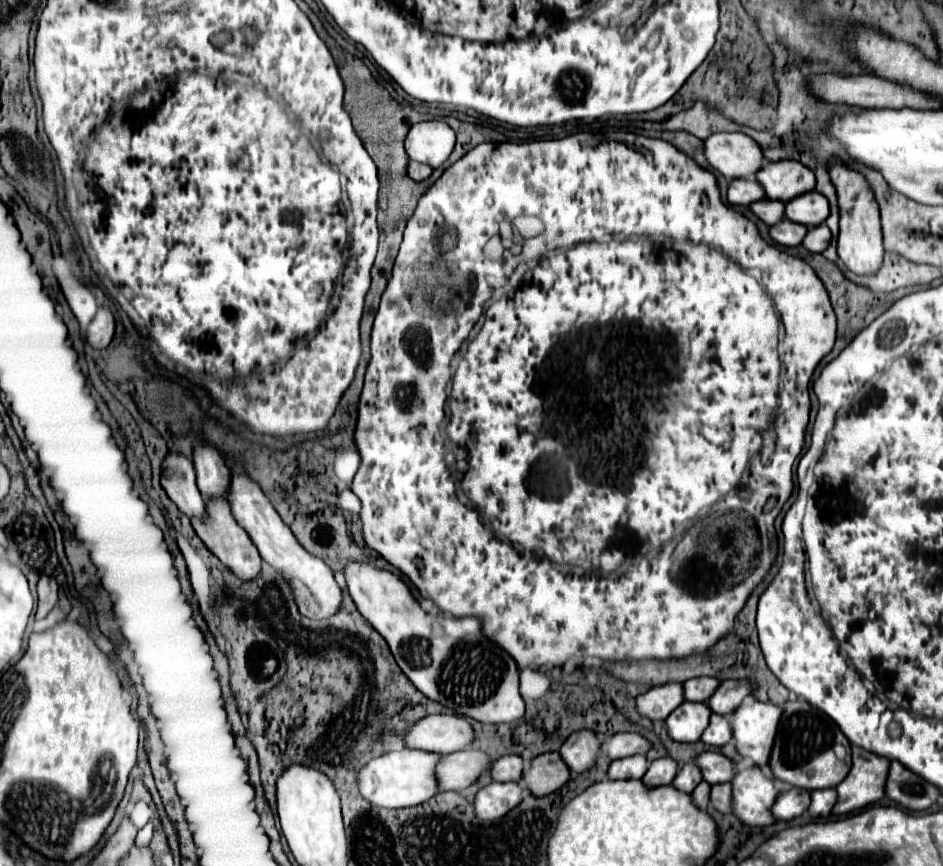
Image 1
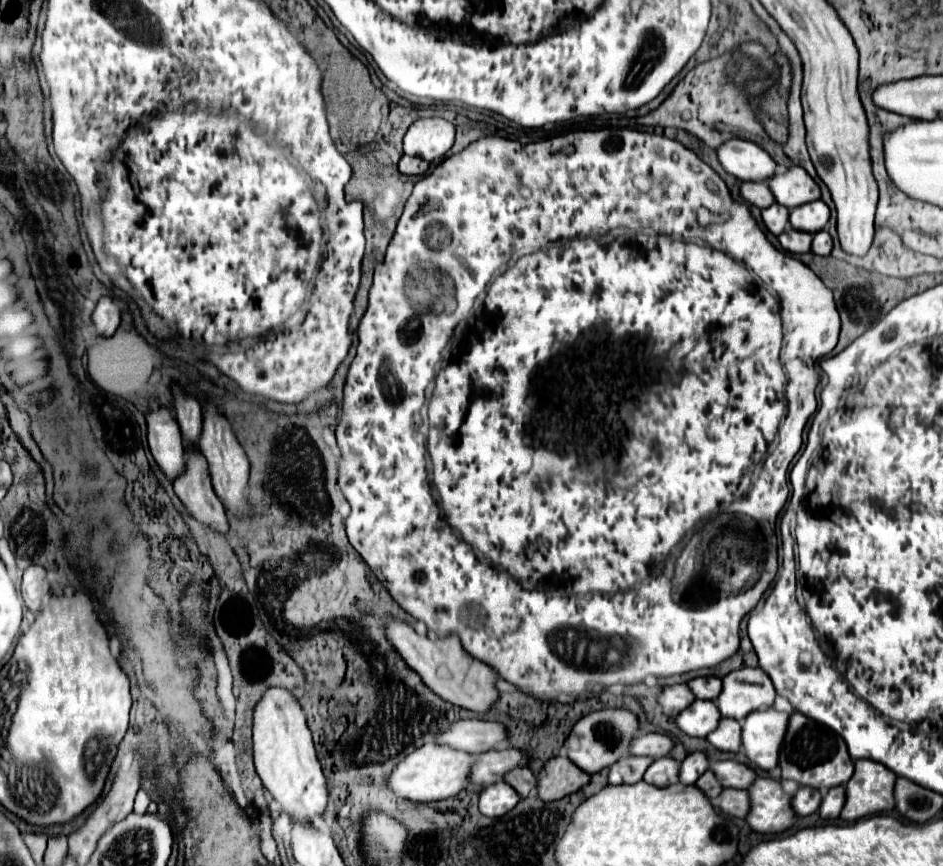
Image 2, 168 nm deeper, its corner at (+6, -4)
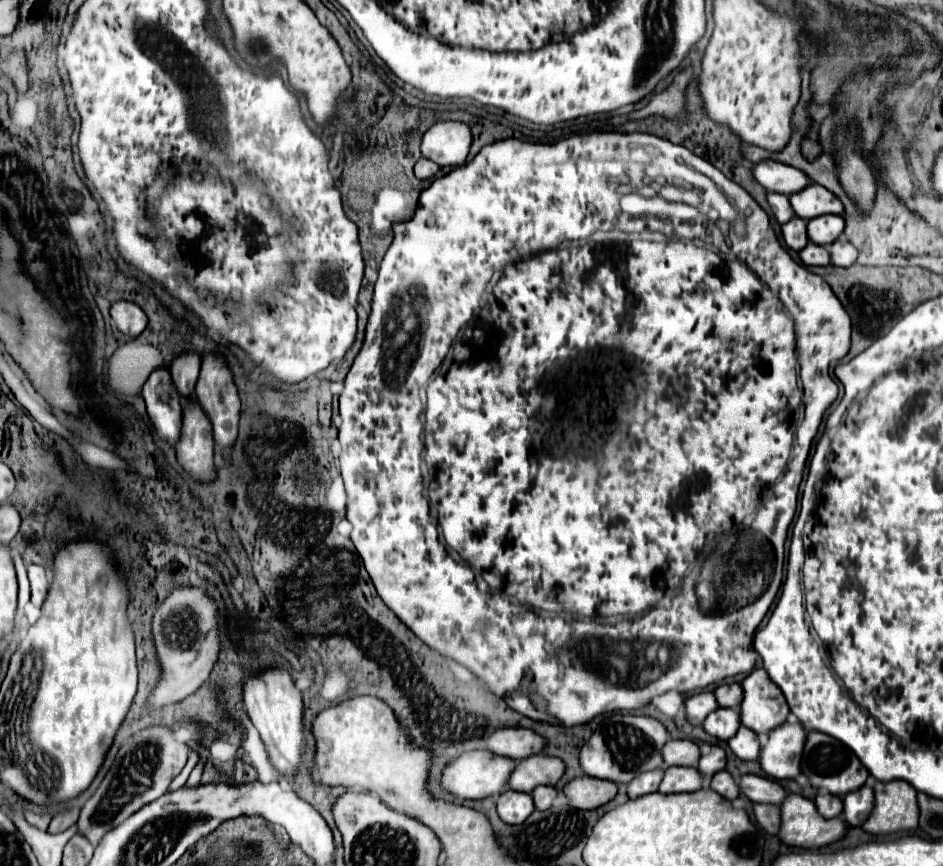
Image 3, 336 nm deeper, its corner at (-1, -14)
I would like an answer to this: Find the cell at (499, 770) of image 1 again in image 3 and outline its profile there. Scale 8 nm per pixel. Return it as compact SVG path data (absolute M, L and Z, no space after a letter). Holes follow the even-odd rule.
M536 786L536 788L532 790L532 798L534 798L536 810L546 810L546 808L550 808L554 796L556 796L556 790L554 790L552 786Z

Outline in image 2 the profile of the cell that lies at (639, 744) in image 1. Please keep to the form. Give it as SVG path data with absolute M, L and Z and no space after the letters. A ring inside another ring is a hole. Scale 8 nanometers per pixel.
M653 732L653 734L641 734L635 738L631 746L631 754L635 756L649 756L649 758L663 758L673 750L673 740L669 734Z

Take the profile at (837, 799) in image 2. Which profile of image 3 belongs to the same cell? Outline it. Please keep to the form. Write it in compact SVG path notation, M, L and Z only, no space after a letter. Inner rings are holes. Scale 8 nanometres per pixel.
M864 784L864 788L858 788L856 792L850 792L848 796L844 796L844 810L842 810L842 818L848 826L858 826L862 824L870 810L872 810L872 788L868 784Z

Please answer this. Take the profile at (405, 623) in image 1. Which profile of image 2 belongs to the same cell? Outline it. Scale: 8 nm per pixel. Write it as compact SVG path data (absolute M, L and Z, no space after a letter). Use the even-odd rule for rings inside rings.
M387 620L387 636L391 638L395 650L405 658L405 662L421 674L423 682L441 698L447 702L453 702L457 706L465 706L469 710L485 712L495 700L497 700L497 690L495 690L495 670L485 666L483 662L475 660L469 656L457 636L447 636L439 640L429 640L427 636L419 636L411 626L399 622L399 620Z

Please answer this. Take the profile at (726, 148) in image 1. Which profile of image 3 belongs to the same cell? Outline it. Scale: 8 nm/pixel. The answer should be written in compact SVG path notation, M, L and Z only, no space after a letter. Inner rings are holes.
M762 160L754 164L750 170L756 182L762 184L768 192L780 192L786 196L794 194L796 190L802 190L810 182L810 178L804 176L804 172L776 160Z

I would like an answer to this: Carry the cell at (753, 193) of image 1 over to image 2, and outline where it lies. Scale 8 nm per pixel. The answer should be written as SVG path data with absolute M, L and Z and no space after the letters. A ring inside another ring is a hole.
M743 182L741 194L749 204L755 204L759 208L769 208L771 204L775 204L775 198L765 182Z

